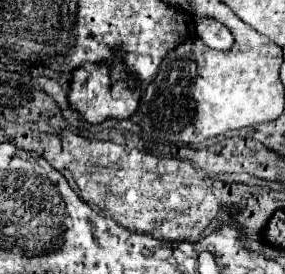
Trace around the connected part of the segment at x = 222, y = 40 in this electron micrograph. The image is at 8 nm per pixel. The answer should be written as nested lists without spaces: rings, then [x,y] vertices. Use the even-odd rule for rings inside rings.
[[[195,16],[195,34],[215,50],[227,50],[231,48],[233,34],[223,26],[219,20],[209,16]]]

